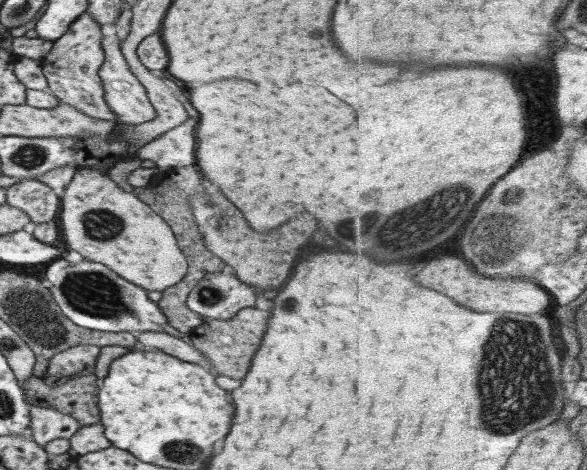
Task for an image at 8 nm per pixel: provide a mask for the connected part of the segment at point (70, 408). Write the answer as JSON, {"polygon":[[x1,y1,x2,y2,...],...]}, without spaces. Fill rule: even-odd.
{"polygon":[[93,374,72,378,57,386,49,386,40,378,28,376,22,385,25,399,32,406,45,407,73,417,80,425,99,423,96,405,98,379]]}

